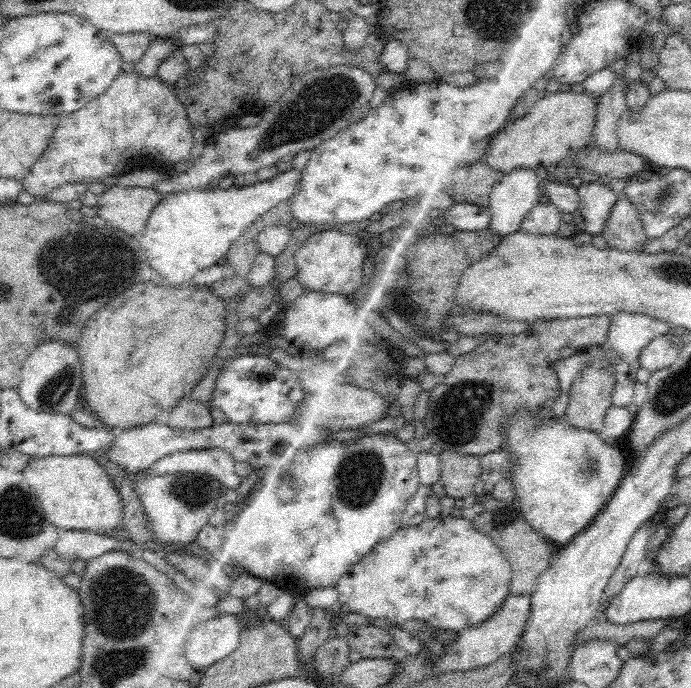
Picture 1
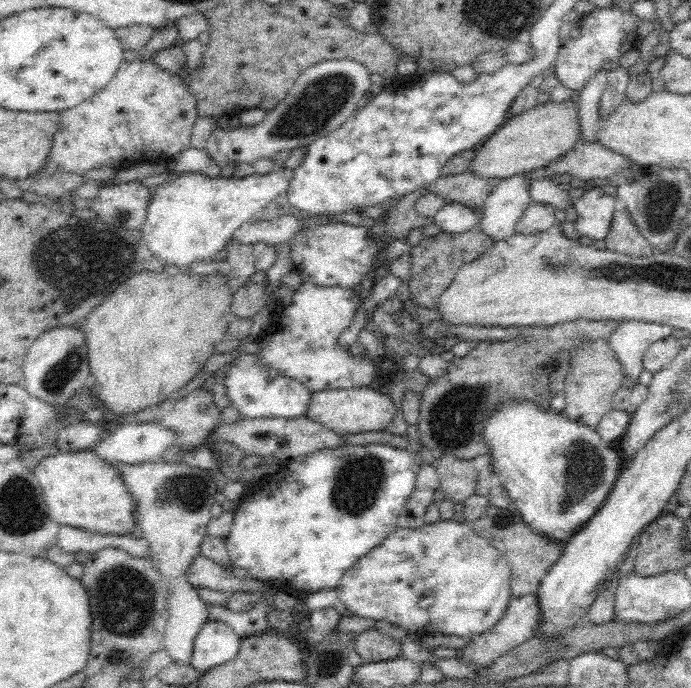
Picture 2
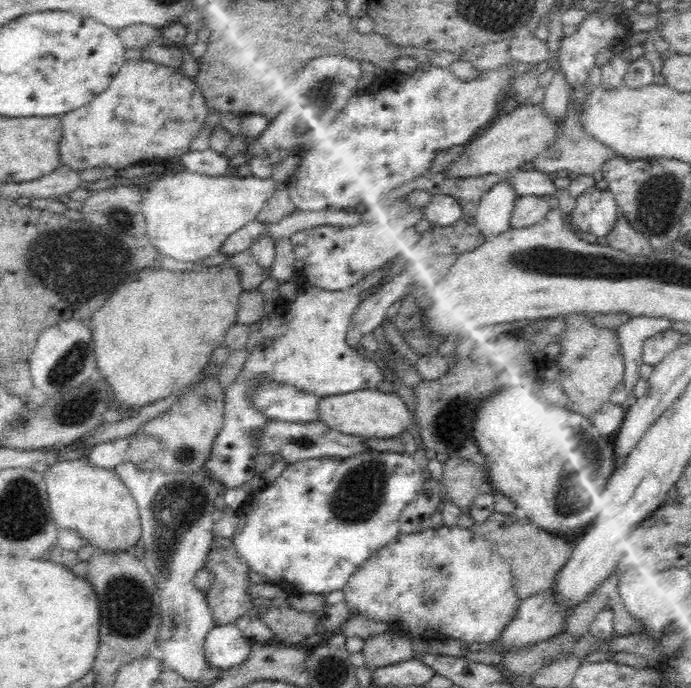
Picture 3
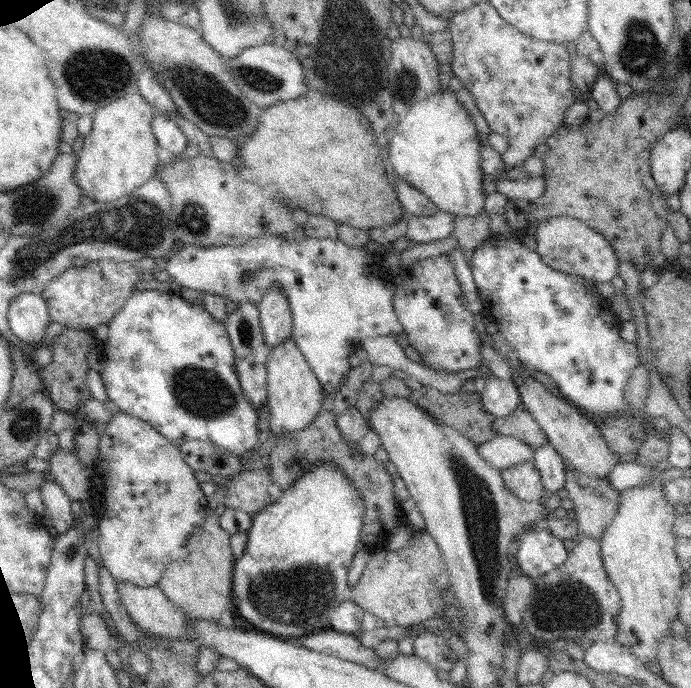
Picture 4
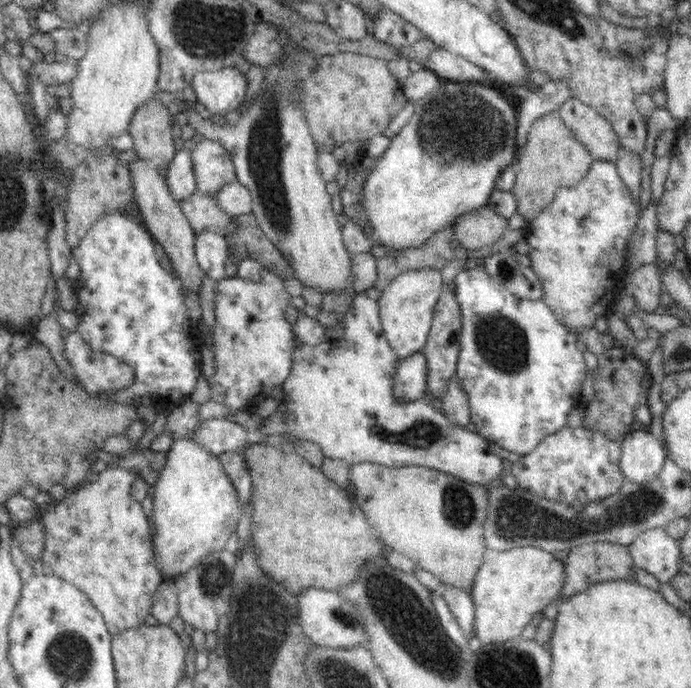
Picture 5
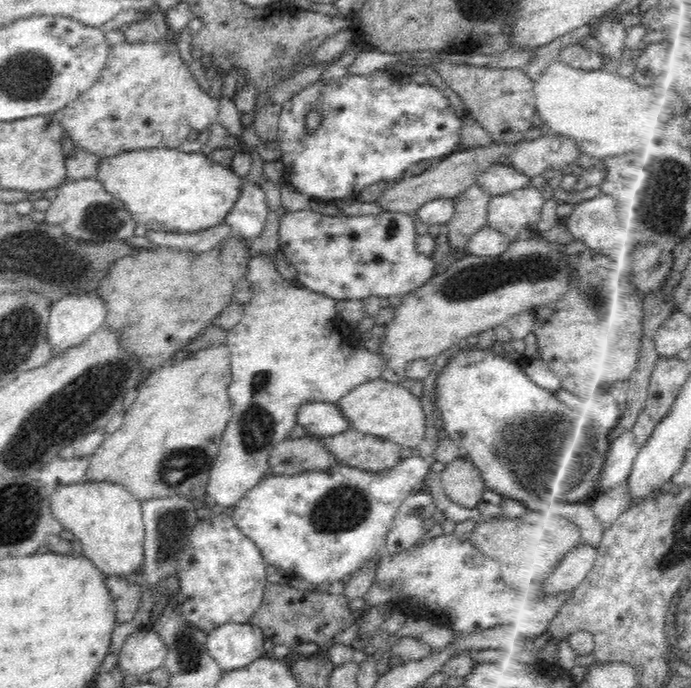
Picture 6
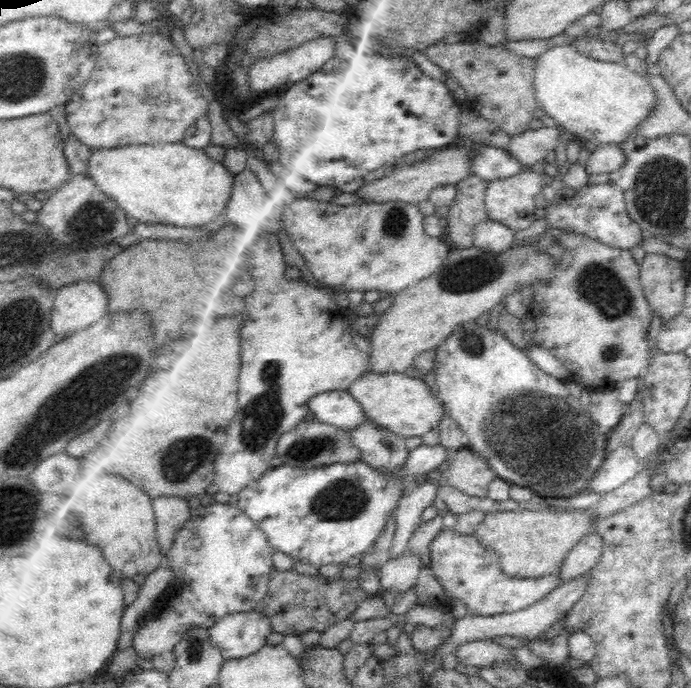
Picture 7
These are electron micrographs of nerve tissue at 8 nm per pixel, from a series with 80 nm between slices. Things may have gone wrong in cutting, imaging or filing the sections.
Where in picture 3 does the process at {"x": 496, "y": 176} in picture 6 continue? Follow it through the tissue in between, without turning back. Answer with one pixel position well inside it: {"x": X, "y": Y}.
{"x": 525, "y": 183}

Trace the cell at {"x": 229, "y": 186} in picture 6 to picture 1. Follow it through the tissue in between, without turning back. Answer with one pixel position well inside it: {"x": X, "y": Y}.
{"x": 189, "y": 232}

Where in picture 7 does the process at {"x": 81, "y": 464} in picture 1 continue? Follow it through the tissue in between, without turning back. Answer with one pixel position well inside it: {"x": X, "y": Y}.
{"x": 115, "y": 515}

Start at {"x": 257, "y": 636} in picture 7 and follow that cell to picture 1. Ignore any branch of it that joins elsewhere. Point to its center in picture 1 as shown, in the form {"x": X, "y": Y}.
{"x": 217, "y": 638}

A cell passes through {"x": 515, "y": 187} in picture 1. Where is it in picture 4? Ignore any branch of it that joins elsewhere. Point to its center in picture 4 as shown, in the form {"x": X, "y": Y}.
{"x": 501, "y": 453}

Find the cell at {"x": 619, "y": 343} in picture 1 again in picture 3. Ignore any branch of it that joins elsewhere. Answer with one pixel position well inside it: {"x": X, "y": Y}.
{"x": 631, "y": 337}

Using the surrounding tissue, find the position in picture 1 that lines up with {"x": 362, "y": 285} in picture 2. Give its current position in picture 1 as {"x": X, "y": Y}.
{"x": 361, "y": 290}

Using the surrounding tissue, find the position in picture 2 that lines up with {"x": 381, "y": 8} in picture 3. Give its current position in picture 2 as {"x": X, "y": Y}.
{"x": 384, "y": 12}

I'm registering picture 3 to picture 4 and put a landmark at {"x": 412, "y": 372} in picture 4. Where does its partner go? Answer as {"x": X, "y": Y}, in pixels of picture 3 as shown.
{"x": 394, "y": 292}

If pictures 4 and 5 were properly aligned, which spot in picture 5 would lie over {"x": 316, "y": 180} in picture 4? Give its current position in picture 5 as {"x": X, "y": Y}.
{"x": 327, "y": 509}

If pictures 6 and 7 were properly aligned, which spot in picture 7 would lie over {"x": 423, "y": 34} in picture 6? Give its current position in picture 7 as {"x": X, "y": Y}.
{"x": 427, "y": 24}

